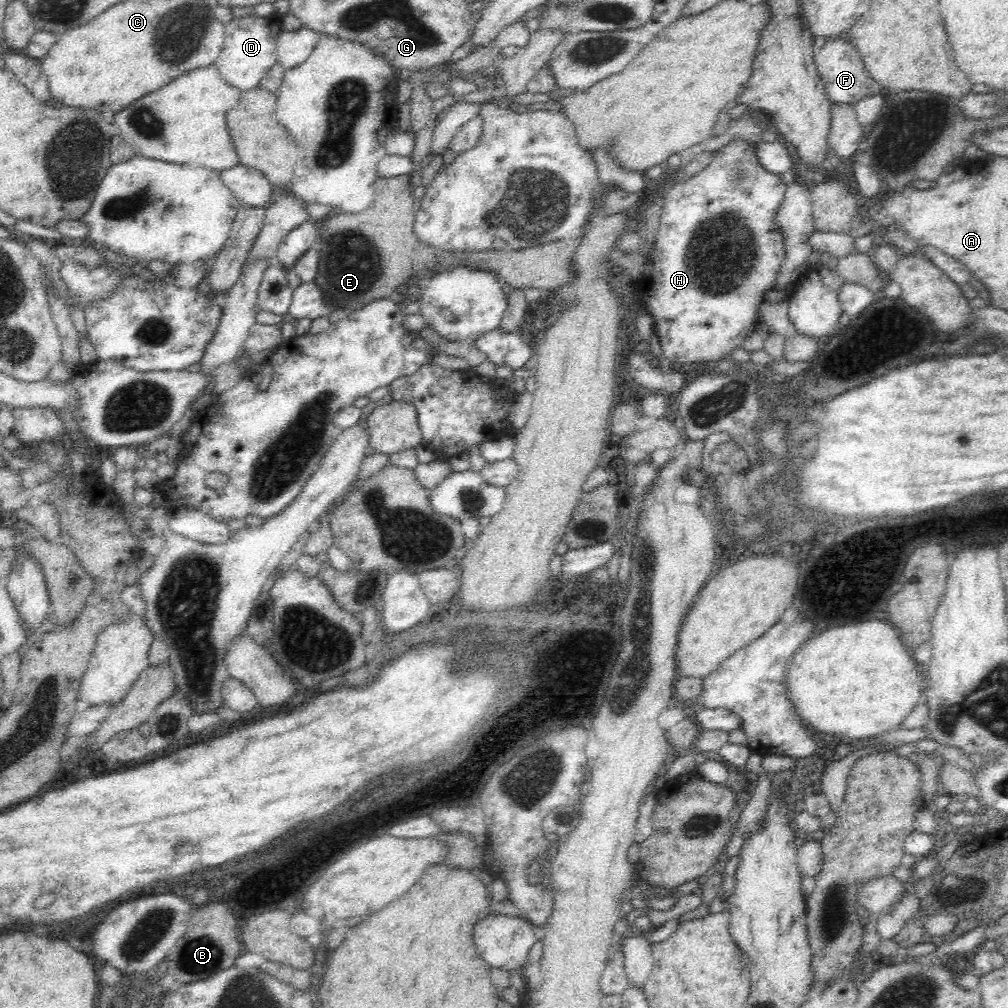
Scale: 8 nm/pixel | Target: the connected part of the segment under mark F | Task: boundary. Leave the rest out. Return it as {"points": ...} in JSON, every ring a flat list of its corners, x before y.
{"points":[[838,37,826,40,818,53,813,56,820,79,825,86,825,93,832,103,855,104,866,96,874,96,882,90,880,83,866,74,862,57,856,51,856,47,850,43,847,37]]}

